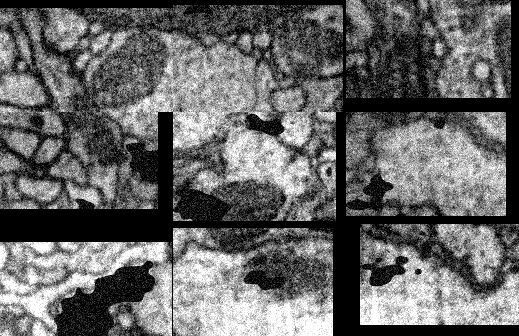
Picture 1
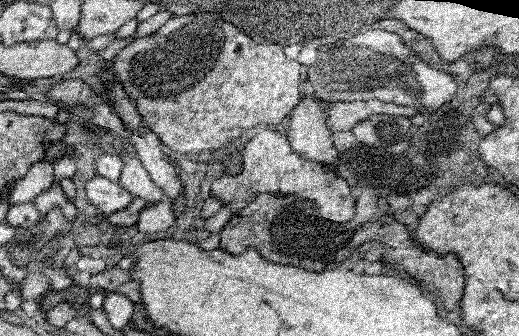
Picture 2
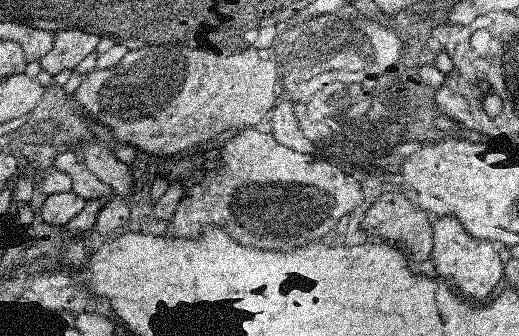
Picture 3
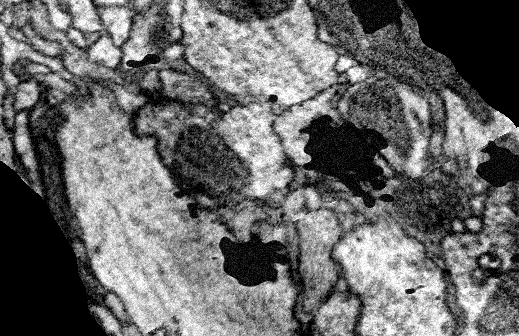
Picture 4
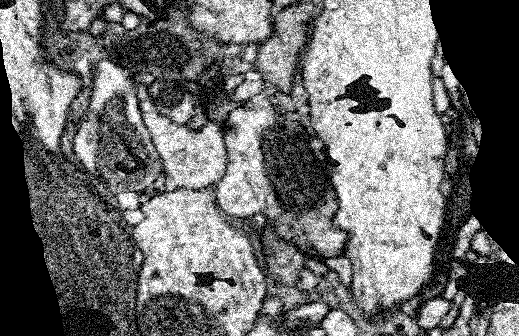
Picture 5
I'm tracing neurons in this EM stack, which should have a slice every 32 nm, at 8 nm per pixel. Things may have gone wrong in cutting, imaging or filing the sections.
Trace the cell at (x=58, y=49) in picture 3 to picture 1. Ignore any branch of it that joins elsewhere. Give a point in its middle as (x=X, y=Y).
(x=62, y=28)

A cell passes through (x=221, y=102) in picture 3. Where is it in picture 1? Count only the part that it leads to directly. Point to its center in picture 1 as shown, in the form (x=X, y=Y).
(x=173, y=99)

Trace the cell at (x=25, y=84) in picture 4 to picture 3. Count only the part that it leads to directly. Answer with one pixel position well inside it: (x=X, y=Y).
(x=98, y=329)

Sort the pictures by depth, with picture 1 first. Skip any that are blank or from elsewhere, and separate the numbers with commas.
1, 4, 5, 2, 3

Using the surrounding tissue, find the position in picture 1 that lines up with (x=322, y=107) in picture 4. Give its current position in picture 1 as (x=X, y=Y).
(x=273, y=89)

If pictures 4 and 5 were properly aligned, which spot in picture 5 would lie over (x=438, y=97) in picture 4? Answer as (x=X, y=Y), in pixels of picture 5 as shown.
(x=60, y=146)

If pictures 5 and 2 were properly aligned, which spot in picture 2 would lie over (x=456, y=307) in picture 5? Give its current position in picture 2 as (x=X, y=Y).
(x=109, y=331)

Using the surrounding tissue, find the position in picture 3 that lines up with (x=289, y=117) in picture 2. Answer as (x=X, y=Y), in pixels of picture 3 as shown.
(x=266, y=117)

